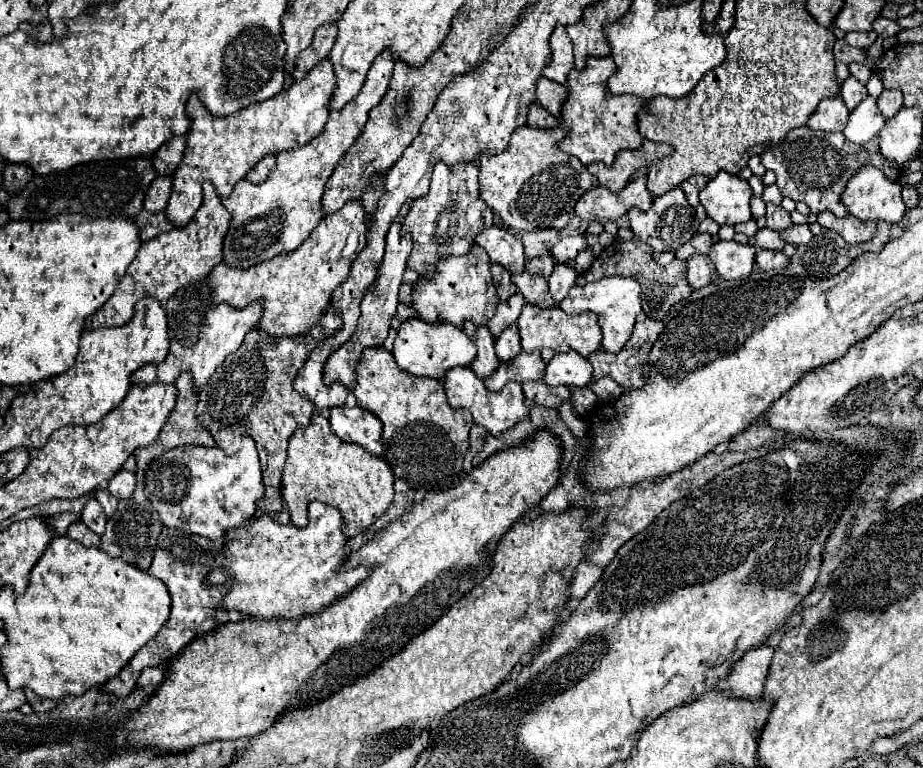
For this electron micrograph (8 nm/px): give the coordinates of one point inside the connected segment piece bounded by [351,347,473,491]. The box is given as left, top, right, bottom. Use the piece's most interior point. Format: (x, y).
(425, 439)

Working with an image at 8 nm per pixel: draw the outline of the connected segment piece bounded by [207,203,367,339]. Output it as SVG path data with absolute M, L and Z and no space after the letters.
M345 203L343 209L331 215L331 219L323 219L293 253L253 265L249 269L231 269L225 263L219 263L207 279L213 305L227 303L235 309L243 309L253 301L261 301L261 331L275 339L305 335L323 317L333 289L347 279L351 261L366 245L366 233L367 219L361 203Z

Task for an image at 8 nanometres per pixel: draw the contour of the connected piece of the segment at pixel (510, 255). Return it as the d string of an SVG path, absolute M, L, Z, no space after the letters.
M489 227L487 231L481 231L477 237L477 245L487 251L493 263L503 265L511 273L523 273L525 271L525 253L523 243L509 233L505 227Z

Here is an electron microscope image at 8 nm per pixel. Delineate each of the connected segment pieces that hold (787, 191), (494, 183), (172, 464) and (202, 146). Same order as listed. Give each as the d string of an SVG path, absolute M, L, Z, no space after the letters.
M807 125L789 131L779 147L767 149L761 155L761 163L767 171L773 171L777 175L777 187L785 197L791 197L793 201L803 201L815 215L831 211L837 217L849 215L847 207L843 207L841 203L841 193L845 191L845 185L851 179L851 175L855 175L861 167L877 167L885 173L889 181L899 181L903 173L895 161L889 161L879 153L877 137L871 139L867 145L857 145L845 139L843 133L815 131Z
M525 125L511 135L509 145L503 153L495 157L485 157L479 161L479 195L493 209L493 213L497 213L503 219L505 227L511 227L515 231L563 229L573 217L573 207L579 201L579 197L583 197L587 189L593 189L599 185L595 175L591 175L579 159L559 149L559 141L565 135L567 131L561 125L551 131L539 131Z
M243 437L243 447L235 455L227 457L217 447L177 447L175 451L167 451L151 467L145 475L145 491L151 505L157 509L165 527L189 531L193 535L203 535L211 541L211 549L219 551L223 547L223 535L229 529L235 529L249 521L255 515L257 501L263 497L263 481L261 481L261 465L257 457L257 449L251 437Z
M323 59L319 67L313 67L301 81L293 81L289 91L281 91L275 99L267 99L267 103L257 103L255 107L247 107L229 115L229 119L213 117L205 111L205 107L191 95L187 103L187 117L191 119L191 127L187 133L187 145L183 153L183 161L173 173L173 191L165 207L167 219L175 227L185 227L199 203L203 201L201 183L211 181L221 199L229 197L235 183L245 179L263 155L277 155L287 149L301 147L309 143L327 123L329 117L329 101L335 85L335 73L329 59Z

